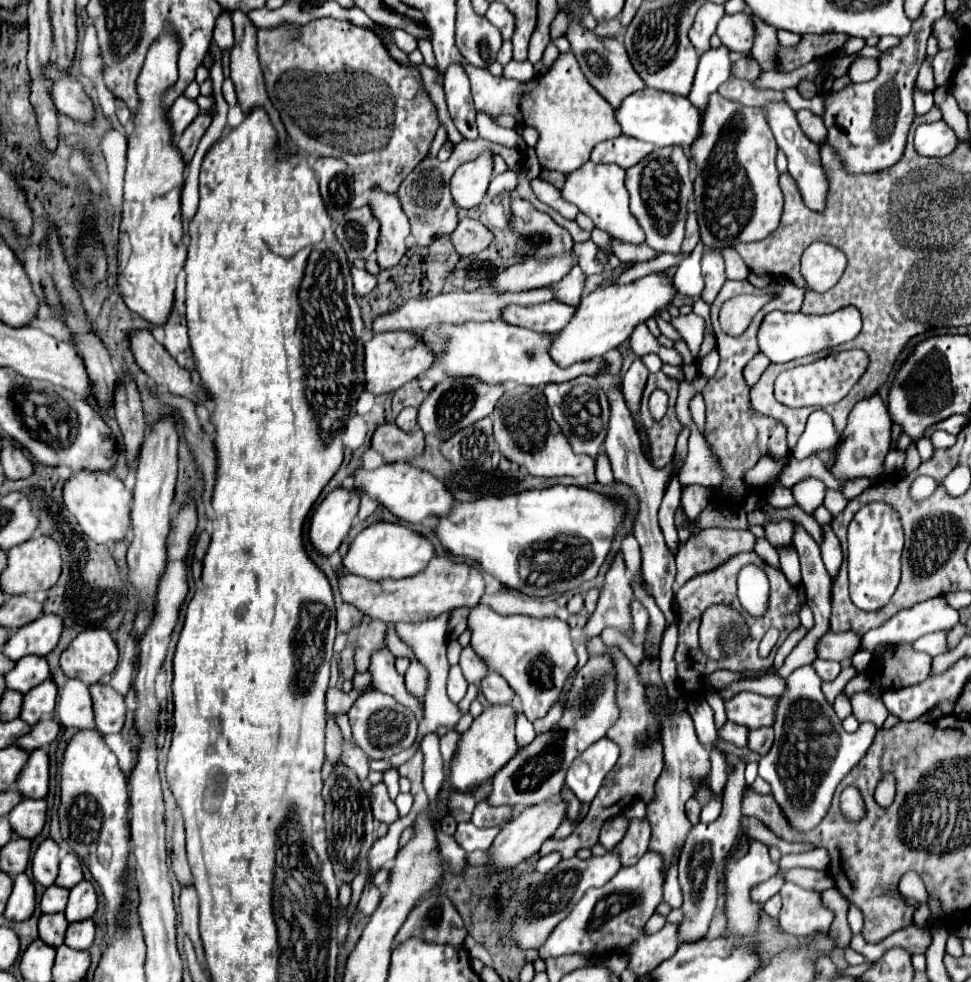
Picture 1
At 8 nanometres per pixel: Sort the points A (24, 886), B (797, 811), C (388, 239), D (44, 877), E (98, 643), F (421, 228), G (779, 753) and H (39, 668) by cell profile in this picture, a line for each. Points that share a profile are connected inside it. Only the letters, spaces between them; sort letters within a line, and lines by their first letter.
A
B G
C
D
E
F
H

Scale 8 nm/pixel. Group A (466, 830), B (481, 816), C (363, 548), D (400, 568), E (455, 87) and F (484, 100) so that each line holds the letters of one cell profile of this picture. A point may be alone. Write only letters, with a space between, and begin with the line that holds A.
A
B
C D
E
F

